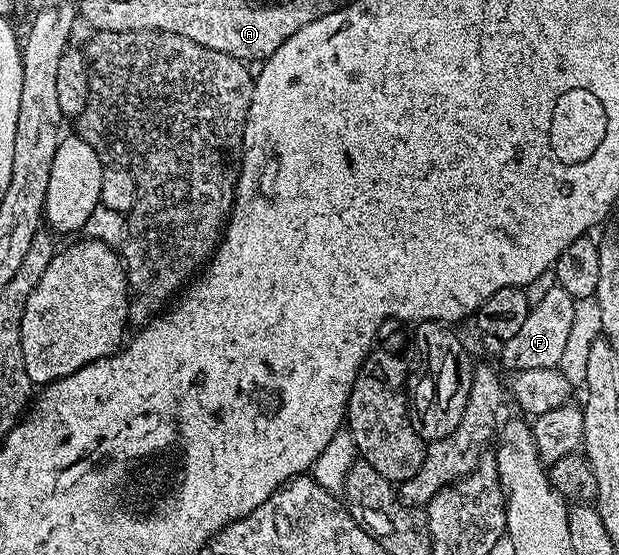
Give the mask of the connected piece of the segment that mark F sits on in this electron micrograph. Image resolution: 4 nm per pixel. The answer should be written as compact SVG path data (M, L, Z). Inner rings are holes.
M558 287L547 290L546 296L530 307L523 327L510 340L500 345L502 362L513 372L558 367L569 348L569 339L573 336L577 308L578 301L574 300L571 294L567 294L567 290Z

